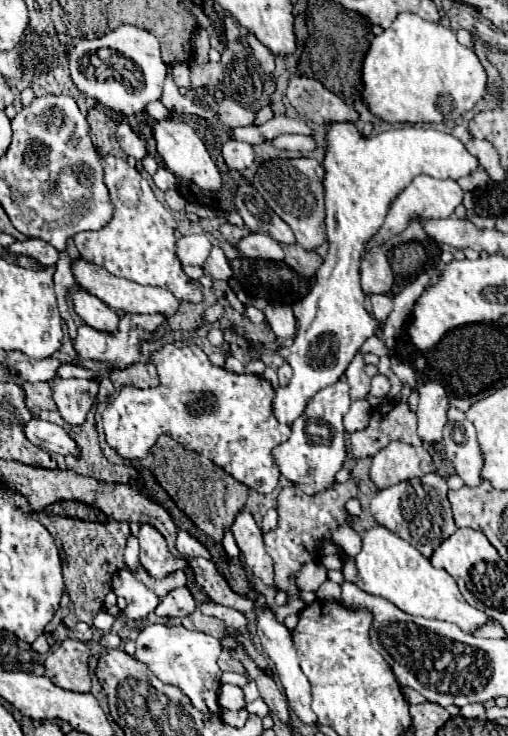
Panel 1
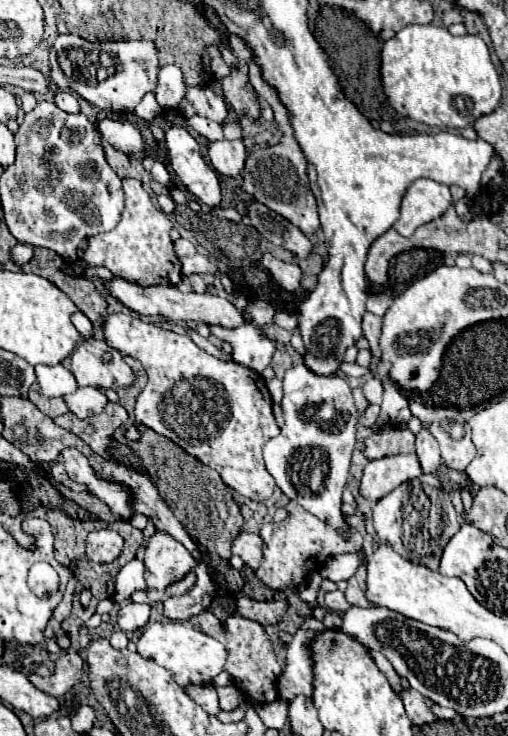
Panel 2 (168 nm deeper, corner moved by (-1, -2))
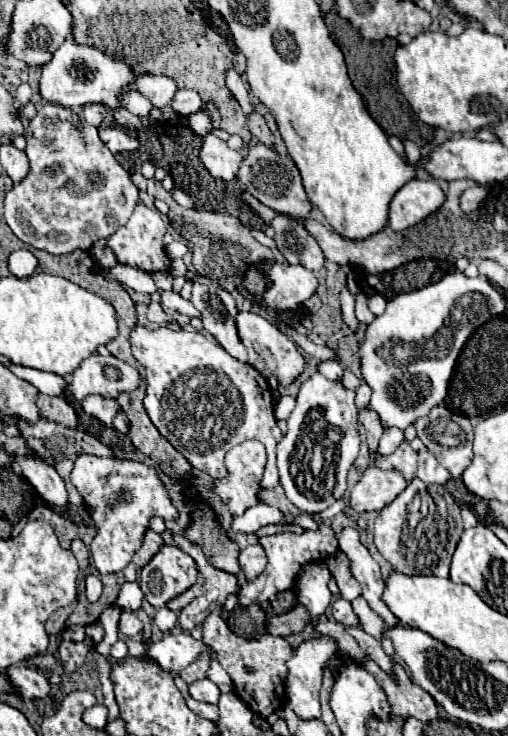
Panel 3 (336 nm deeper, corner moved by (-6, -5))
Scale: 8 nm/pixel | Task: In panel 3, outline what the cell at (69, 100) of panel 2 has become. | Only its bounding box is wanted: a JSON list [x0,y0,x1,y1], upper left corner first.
[77,105,105,127]

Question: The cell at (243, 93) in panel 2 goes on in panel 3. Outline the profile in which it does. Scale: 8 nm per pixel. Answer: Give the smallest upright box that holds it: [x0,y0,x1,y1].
[247,111,273,147]

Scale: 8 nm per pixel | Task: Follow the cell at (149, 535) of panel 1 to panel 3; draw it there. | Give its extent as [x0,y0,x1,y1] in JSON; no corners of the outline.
[139,545,198,607]

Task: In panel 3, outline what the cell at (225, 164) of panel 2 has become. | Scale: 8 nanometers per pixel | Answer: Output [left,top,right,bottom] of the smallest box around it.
[199,135,243,181]

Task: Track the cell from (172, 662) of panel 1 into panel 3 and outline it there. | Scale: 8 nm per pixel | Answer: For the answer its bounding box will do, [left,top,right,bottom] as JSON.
[147,631,211,675]

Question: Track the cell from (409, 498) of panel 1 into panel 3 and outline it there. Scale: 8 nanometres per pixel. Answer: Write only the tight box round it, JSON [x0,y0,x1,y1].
[373,479,463,577]

